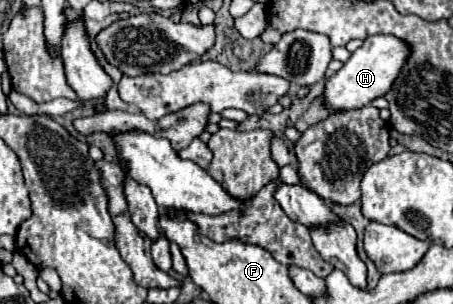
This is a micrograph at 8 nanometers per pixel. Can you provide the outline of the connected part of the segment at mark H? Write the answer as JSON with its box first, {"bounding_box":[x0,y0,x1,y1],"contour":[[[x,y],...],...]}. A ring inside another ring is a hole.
{"bounding_box":[325,35,411,111],"contour":[[[371,35],[363,41],[363,45],[351,55],[351,59],[333,75],[327,79],[325,85],[325,105],[331,111],[349,111],[369,105],[373,99],[383,97],[389,93],[393,81],[401,73],[405,59],[409,59],[411,49],[405,41],[401,41],[395,35]]]}

